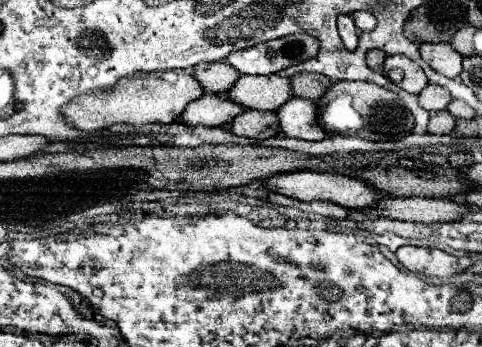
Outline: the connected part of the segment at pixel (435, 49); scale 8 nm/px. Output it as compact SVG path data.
M420 44L420 56L430 64L432 70L448 78L456 78L462 72L462 56L448 44Z

